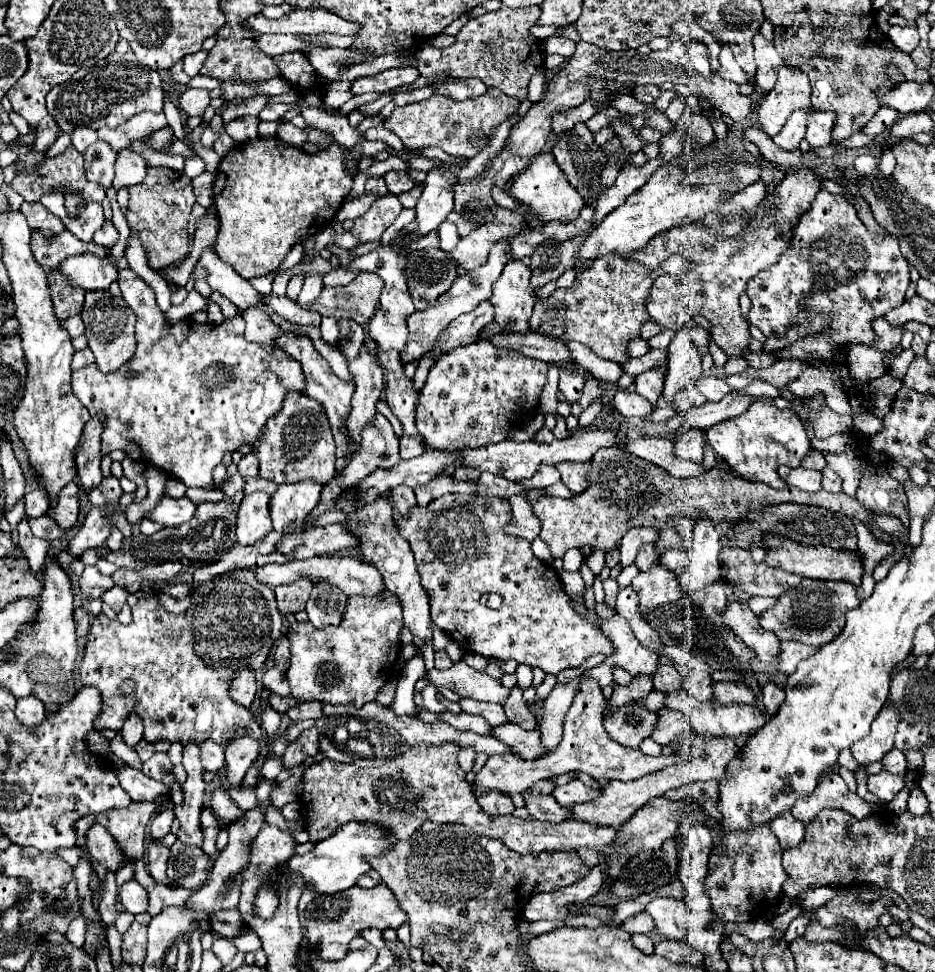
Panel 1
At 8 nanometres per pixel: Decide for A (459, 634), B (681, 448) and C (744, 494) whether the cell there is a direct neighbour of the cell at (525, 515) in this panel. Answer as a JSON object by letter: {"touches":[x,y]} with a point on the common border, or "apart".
{"A":{"touches":[510,521]},"B":"apart","C":{"touches":[537,519]}}

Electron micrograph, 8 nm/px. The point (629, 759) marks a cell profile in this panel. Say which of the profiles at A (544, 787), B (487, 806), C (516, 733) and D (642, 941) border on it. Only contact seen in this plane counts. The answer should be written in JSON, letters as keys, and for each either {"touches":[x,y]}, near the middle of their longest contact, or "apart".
{"A":{"touches":[537,781]},"B":{"touches":[496,791]},"C":{"touches":[533,759]},"D":"apart"}

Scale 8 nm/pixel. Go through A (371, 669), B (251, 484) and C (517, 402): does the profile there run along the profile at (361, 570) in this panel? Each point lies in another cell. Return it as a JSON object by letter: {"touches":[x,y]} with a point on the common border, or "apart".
{"A":{"touches":[366,595]},"B":"apart","C":"apart"}

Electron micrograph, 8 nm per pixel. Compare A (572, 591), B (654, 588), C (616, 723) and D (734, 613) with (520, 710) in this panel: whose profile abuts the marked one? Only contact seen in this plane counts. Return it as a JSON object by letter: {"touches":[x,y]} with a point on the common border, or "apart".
{"A":"apart","B":"apart","C":"apart","D":"apart"}

